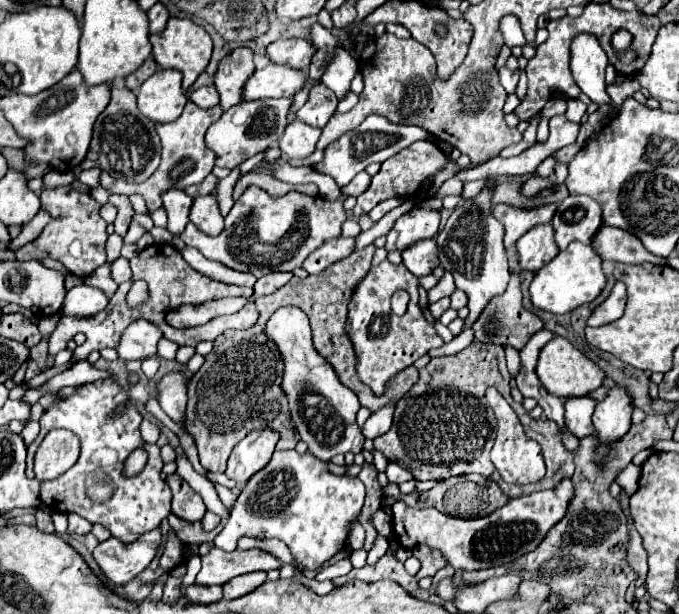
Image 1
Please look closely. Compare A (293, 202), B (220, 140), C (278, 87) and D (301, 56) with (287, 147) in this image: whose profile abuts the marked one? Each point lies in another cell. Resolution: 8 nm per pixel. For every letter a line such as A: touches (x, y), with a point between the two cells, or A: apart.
A: apart
B: touches (282, 133)
C: apart
D: apart

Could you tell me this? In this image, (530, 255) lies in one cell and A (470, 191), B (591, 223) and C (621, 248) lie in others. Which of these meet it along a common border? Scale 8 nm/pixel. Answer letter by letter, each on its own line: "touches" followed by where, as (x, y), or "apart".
A: apart
B: touches (553, 237)
C: apart

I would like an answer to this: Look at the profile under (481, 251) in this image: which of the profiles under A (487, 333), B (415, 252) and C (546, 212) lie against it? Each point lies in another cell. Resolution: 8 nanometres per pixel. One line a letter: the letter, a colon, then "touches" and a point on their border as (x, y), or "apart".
A: touches (492, 299)
B: touches (438, 251)
C: touches (500, 226)

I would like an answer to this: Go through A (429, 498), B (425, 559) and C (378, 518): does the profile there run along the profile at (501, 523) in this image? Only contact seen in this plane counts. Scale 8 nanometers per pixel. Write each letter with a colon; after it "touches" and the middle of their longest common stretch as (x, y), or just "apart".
A: touches (451, 515)
B: touches (433, 549)
C: touches (392, 525)

